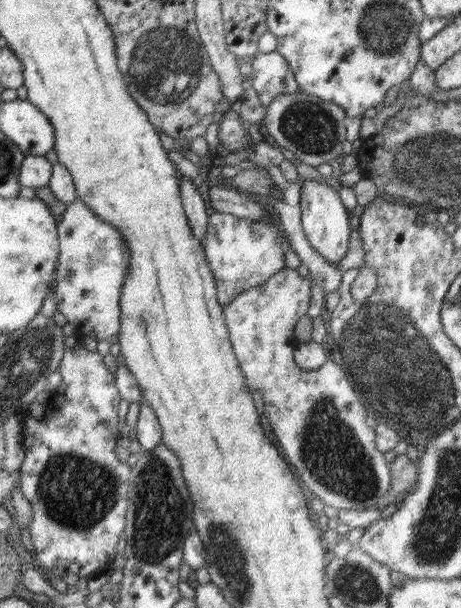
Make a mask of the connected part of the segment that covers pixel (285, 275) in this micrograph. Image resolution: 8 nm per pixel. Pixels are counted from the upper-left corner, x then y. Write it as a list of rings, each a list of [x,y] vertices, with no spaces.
[[[283,267],[269,279],[252,287],[222,306],[232,351],[252,392],[260,392],[265,402],[265,416],[277,437],[277,447],[293,467],[296,478],[311,490],[312,495],[324,505],[335,509],[364,510],[382,507],[391,489],[391,467],[383,453],[375,445],[375,419],[367,413],[363,401],[357,397],[351,381],[341,366],[333,361],[325,363],[319,370],[303,370],[294,361],[293,347],[289,341],[294,337],[297,320],[307,315],[311,295],[311,278],[301,277],[296,269]]]

